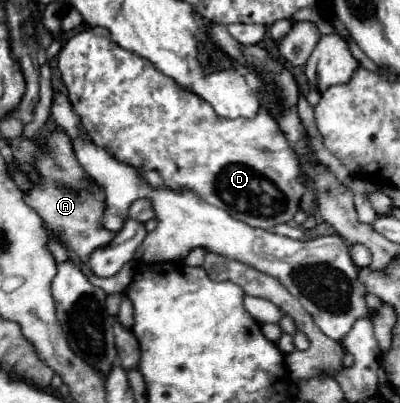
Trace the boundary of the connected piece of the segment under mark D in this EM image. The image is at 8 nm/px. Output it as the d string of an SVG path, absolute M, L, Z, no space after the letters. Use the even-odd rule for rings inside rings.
M100 26L74 34L60 50L58 68L84 130L118 160L142 172L158 170L164 184L172 190L180 190L180 184L186 184L186 188L194 190L202 200L226 210L232 218L252 228L272 230L278 224L292 222L306 186L300 182L302 174L294 150L264 106L260 106L254 118L222 118L206 100L164 76L152 62L116 46L110 40L110 32Z

